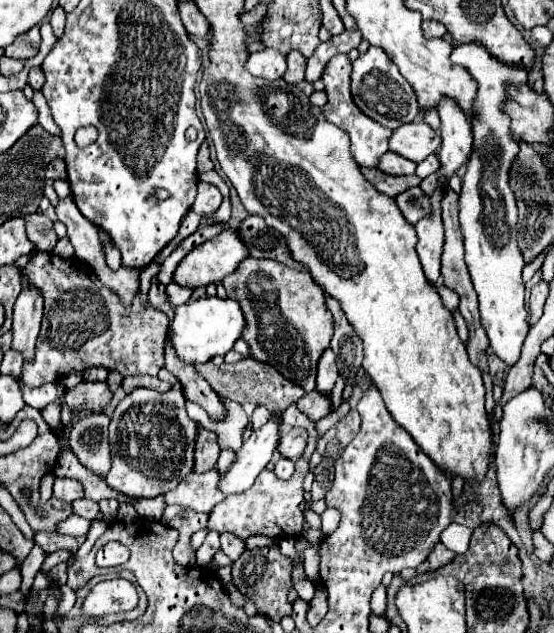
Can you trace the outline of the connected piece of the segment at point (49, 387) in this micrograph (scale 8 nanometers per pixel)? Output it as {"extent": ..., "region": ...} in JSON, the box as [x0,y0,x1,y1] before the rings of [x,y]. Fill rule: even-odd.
{"extent":[20,381,64,409],"region":[[[20,381],[20,388],[25,404],[36,409],[43,409],[46,405],[63,398],[64,385],[60,381],[44,384],[37,388],[30,388]]]}

